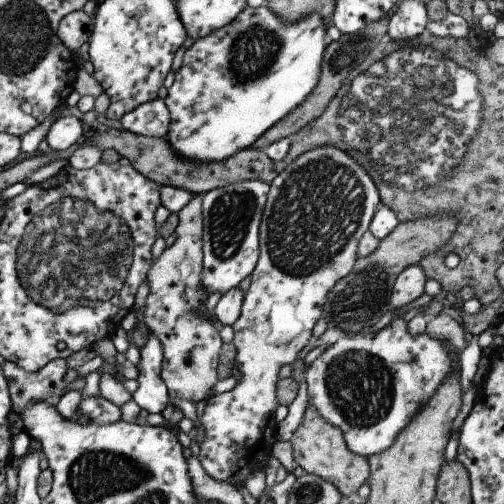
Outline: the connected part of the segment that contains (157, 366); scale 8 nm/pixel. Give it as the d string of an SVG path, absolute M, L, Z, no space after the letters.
M150 333L148 340L146 340L146 346L140 348L140 363L137 365L138 372L138 390L133 393L132 399L140 409L146 410L148 413L161 413L162 410L171 402L170 394L168 394L168 388L164 383L161 376L162 371L162 344L158 342L158 338L154 334Z

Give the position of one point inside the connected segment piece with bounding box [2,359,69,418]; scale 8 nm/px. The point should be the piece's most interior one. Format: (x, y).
(46, 385)

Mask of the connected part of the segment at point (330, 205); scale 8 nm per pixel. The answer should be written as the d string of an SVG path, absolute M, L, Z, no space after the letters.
M333 140L331 145L318 146L298 156L270 185L259 230L260 255L250 276L252 284L244 296L240 316L232 324L232 344L236 348L233 366L242 378L232 390L209 397L200 418L205 431L198 455L202 468L214 480L227 482L237 489L253 476L252 473L267 466L262 460L271 457L272 445L278 441L276 385L280 380L280 369L296 362L298 354L313 338L313 329L322 317L328 292L354 268L359 242L369 231L374 214L381 206L373 178L341 145Z

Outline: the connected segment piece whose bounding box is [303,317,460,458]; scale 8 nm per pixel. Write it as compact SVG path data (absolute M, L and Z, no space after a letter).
M402 317L392 320L376 334L346 334L330 344L304 372L309 404L316 408L322 419L340 428L348 448L354 454L366 458L374 456L394 444L400 432L409 426L452 372L460 372L460 367L456 368L460 365L460 353L456 351L456 354L452 354L452 349L453 346L445 343L441 337L431 338L426 332L412 337Z

